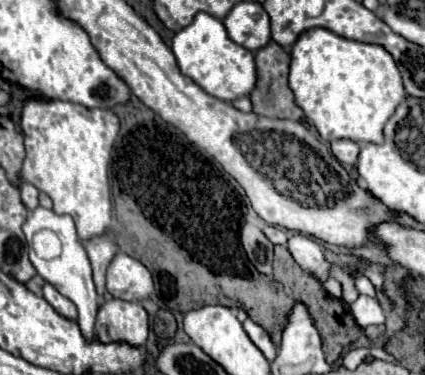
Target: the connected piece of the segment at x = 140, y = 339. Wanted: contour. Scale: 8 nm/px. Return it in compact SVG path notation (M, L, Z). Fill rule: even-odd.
M105 300L99 306L95 334L101 342L129 342L143 346L149 332L149 314L141 302Z

